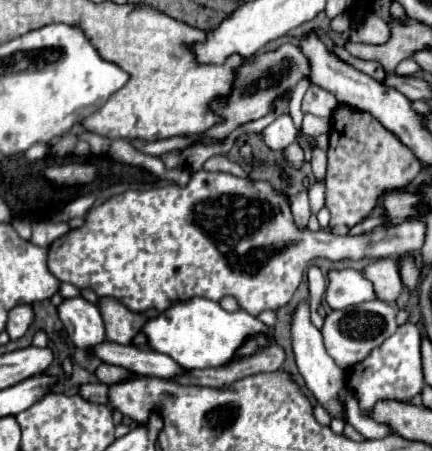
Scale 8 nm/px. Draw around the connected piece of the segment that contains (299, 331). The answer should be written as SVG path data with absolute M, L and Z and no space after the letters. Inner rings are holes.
M308 300L298 302L298 306L296 306L294 314L292 314L292 350L294 350L294 356L296 356L298 370L304 376L308 390L330 412L330 416L342 418L342 404L338 400L338 392L344 386L344 372L328 356L328 352L324 348L324 342L322 342L322 334L320 334L320 330L310 320L310 304L308 304Z

